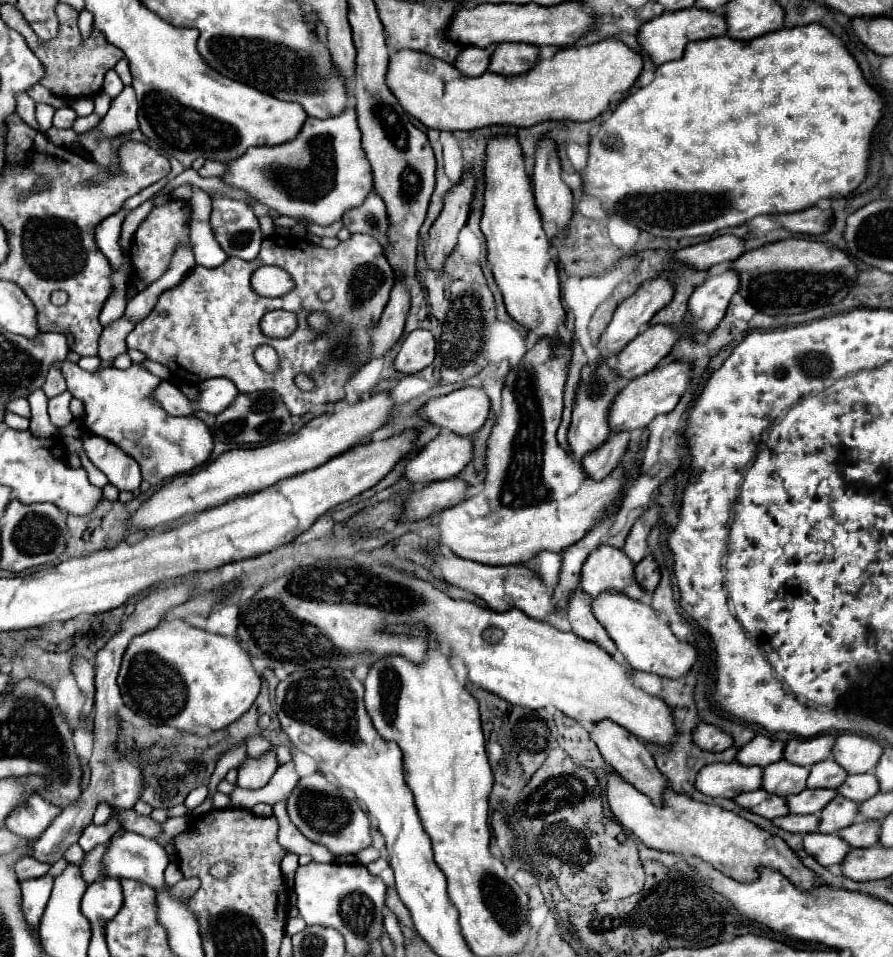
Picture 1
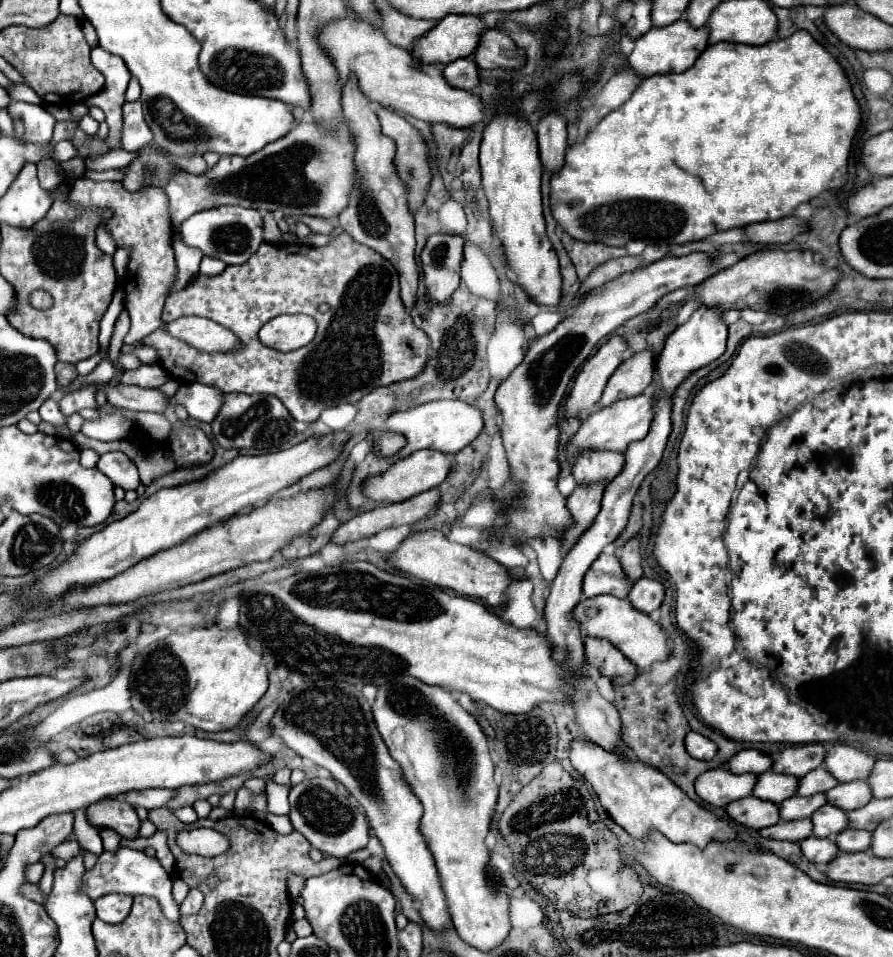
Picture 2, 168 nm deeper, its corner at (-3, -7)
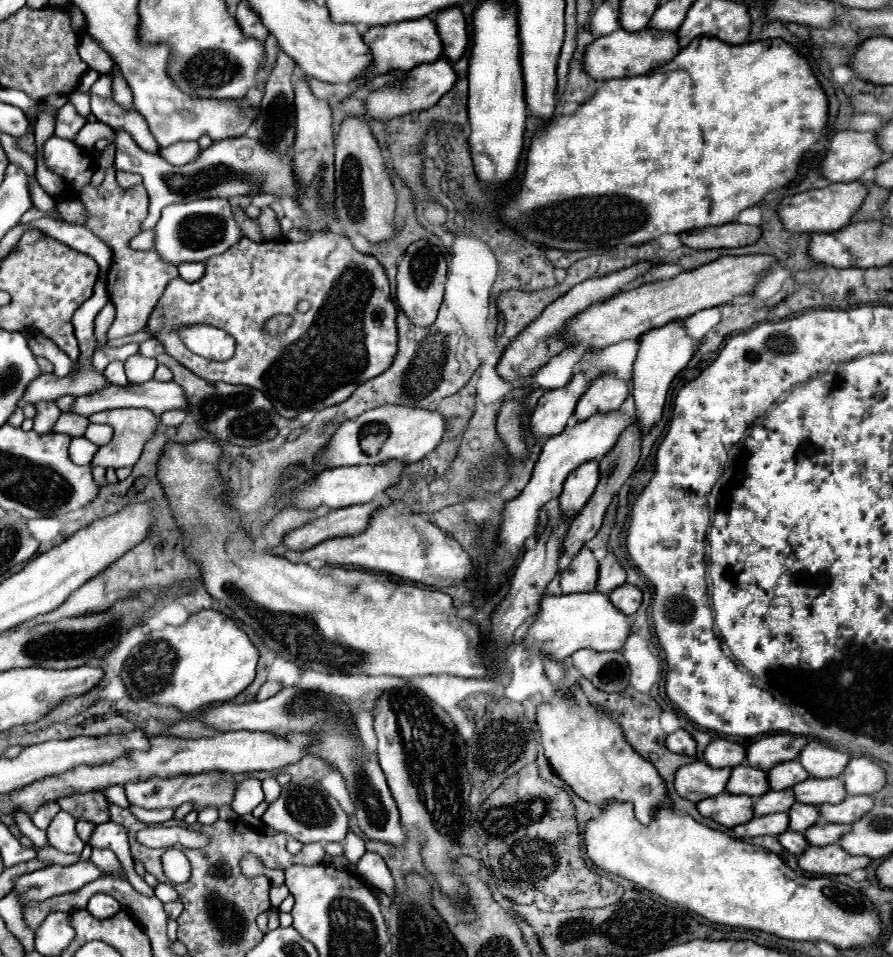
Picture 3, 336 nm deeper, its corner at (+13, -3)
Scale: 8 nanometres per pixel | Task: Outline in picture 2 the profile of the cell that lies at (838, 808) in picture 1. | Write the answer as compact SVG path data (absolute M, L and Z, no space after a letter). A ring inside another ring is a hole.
M826 803L812 815L812 823L814 823L814 833L812 833L814 837L834 839L836 833L840 833L848 825L848 817L842 809Z

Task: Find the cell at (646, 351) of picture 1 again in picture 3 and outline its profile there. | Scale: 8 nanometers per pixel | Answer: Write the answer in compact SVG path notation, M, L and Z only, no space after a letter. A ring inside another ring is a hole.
M612 373L600 375L598 379L594 379L590 383L588 391L580 397L574 417L578 421L582 421L588 415L598 413L598 411L620 409L622 401L628 397L628 393L630 393L628 381L624 381L624 379L620 379L620 377L612 375Z

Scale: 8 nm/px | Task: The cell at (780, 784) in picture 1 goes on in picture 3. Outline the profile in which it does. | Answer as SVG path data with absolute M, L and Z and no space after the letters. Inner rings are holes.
M738 765L732 769L732 775L726 785L728 793L736 795L750 795L750 797L762 797L764 793L770 791L768 785L768 773L762 769L752 769L750 765Z

